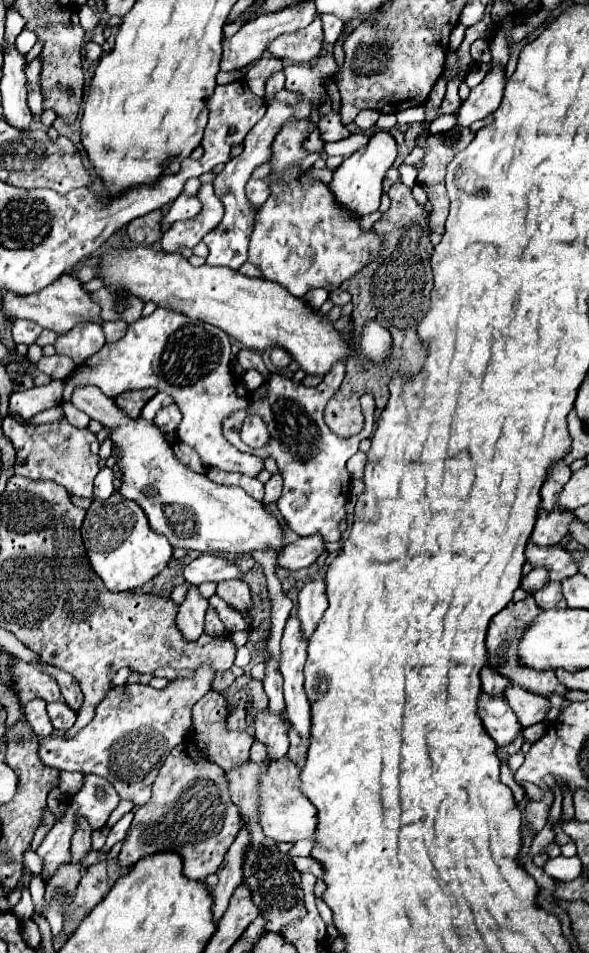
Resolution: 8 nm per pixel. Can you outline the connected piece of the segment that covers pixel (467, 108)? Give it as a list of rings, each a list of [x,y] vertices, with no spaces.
[[[491,62],[483,82],[471,90],[469,98],[457,112],[457,124],[471,126],[473,122],[483,120],[493,110],[497,110],[503,98],[503,88],[505,88],[505,68],[497,62]]]

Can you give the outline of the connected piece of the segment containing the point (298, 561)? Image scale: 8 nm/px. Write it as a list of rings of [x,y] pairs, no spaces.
[[[311,534],[309,538],[299,538],[293,544],[287,544],[283,552],[277,556],[277,564],[287,570],[297,570],[297,568],[307,568],[317,558],[327,552],[325,550],[325,540],[319,534]]]

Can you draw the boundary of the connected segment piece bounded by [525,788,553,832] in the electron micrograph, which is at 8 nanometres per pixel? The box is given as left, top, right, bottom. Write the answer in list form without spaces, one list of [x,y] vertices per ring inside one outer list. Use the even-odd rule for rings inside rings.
[[[547,788],[545,798],[543,798],[541,802],[533,802],[533,800],[527,802],[525,818],[527,818],[527,822],[531,824],[533,832],[541,832],[541,830],[545,828],[547,816],[549,816],[549,808],[551,808],[551,800],[553,800],[553,792]]]

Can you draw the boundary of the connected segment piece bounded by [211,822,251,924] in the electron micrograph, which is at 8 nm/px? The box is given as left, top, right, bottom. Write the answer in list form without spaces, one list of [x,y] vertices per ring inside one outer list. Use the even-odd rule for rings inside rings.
[[[243,822],[241,832],[237,834],[229,852],[225,854],[225,860],[223,860],[221,868],[217,870],[219,884],[211,890],[211,894],[215,898],[215,904],[213,904],[215,924],[221,920],[223,912],[227,910],[227,904],[229,904],[229,898],[231,898],[233,890],[243,882],[243,878],[241,878],[241,858],[245,858],[245,850],[249,846],[251,846],[251,830],[249,830],[247,822]]]

